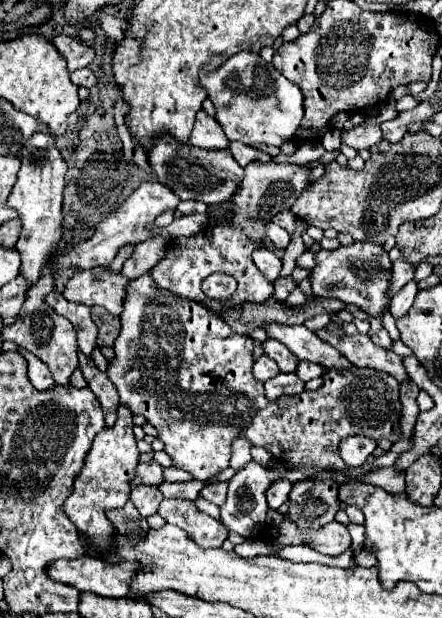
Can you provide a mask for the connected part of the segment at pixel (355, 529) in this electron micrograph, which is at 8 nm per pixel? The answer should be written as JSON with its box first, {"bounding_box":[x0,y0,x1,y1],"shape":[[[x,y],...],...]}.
{"bounding_box":[347,523,365,555],"shape":[[[350,523],[347,528],[352,537],[352,551],[354,551],[354,555],[358,555],[362,551],[365,539],[365,527],[364,525]]]}

